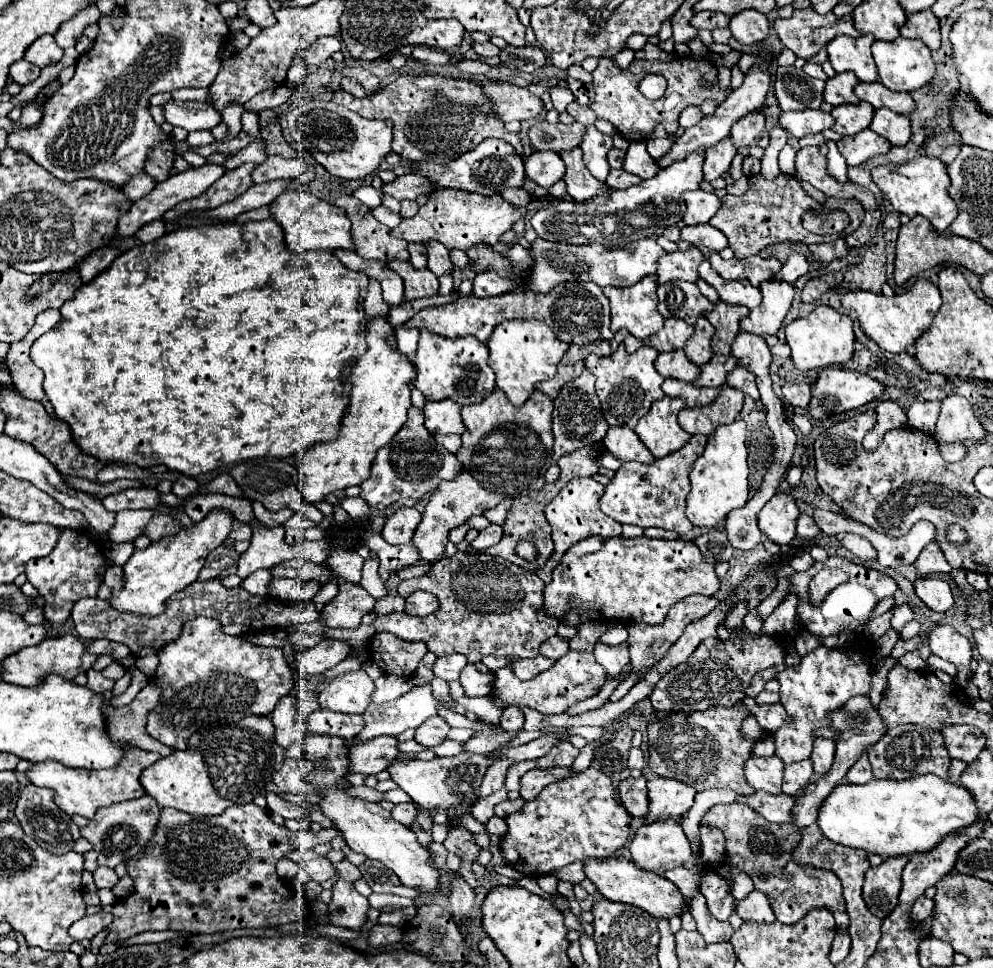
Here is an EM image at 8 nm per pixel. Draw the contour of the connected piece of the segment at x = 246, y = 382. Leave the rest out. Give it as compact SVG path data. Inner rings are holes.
M249 220L243 224L201 224L177 228L155 242L135 246L123 252L105 272L101 272L89 284L83 284L67 304L59 308L63 320L35 340L31 348L31 360L45 374L43 390L47 400L53 404L55 416L71 426L75 444L89 456L105 462L135 464L139 468L149 468L155 464L165 464L169 470L177 470L185 476L199 476L211 470L233 466L243 460L273 456L287 458L305 452L313 444L337 440L341 420L349 408L349 396L344 392L345 374L349 364L367 350L367 314L363 300L370 278L361 271L345 268L333 252L307 252L297 254L287 250L283 240L283 228L275 220ZM135 262L137 268L147 272L141 286L129 282L129 264Z

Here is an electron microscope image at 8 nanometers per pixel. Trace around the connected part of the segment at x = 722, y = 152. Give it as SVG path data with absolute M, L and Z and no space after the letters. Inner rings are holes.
M723 138L719 144L709 148L705 164L703 164L703 182L713 182L721 178L729 170L733 156L735 156L735 146L731 138L727 140Z

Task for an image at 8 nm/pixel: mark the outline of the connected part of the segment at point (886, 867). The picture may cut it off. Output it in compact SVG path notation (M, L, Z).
M907 856L887 858L881 866L869 868L865 874L863 900L867 908L881 920L887 918L897 904L897 896L901 890L901 872L907 860Z

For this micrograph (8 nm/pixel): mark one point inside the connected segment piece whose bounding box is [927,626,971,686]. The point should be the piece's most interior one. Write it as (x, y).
(944, 642)

